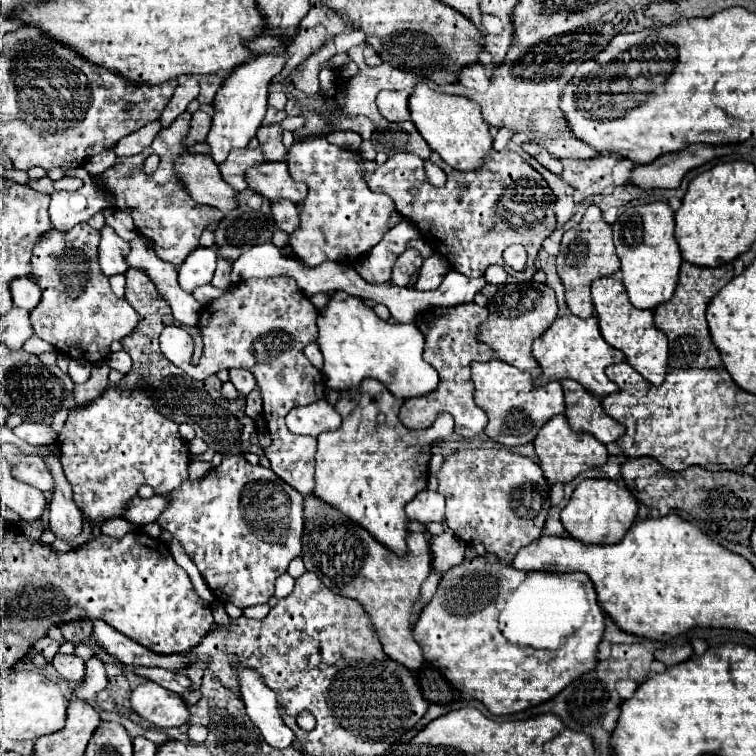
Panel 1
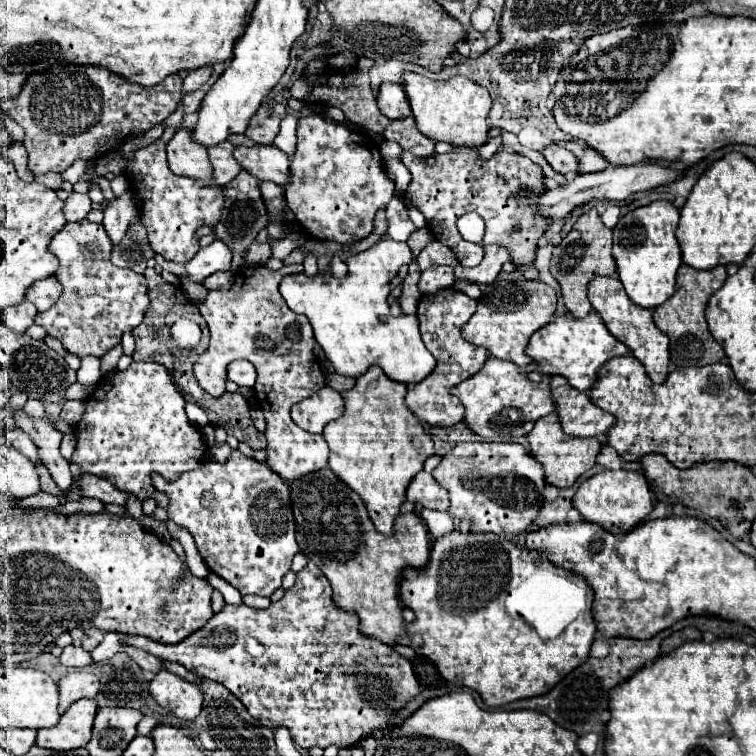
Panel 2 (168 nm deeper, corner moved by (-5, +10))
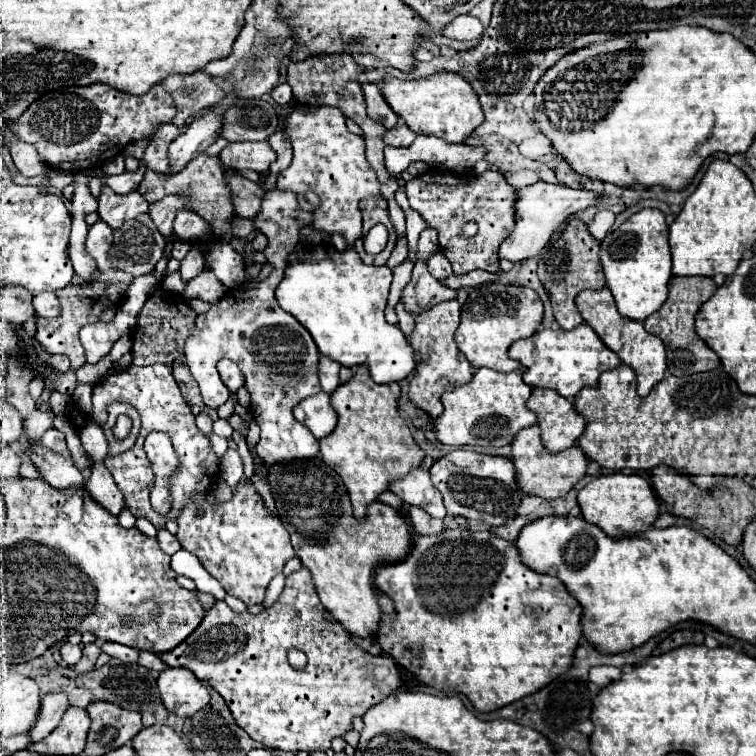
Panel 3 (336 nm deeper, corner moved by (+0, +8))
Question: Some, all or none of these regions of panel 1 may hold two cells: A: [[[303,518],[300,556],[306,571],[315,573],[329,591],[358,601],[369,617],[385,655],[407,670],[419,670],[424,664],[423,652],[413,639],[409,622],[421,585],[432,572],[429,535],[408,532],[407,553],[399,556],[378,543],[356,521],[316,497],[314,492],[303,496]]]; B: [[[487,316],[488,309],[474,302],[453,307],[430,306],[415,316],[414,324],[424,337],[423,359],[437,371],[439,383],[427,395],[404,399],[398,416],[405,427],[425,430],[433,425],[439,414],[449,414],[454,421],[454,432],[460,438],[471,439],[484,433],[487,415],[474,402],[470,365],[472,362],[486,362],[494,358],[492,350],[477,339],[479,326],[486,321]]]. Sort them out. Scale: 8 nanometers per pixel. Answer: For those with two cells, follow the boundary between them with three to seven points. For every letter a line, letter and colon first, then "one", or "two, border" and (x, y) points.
A: one
B: one

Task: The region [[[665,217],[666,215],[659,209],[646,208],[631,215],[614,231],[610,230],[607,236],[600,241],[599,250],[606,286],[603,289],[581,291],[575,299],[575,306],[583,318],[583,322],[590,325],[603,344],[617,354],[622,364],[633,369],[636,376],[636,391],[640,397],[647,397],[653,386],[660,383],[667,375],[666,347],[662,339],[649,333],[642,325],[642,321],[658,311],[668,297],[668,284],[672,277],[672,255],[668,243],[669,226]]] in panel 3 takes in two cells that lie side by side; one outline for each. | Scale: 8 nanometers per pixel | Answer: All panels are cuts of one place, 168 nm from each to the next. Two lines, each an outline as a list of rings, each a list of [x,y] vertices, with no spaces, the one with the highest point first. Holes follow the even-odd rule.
[[[642,209],[614,231],[610,230],[600,241],[599,258],[606,286],[615,299],[620,315],[626,319],[645,321],[667,300],[668,284],[672,277],[672,255],[665,217],[659,209]]]
[[[607,286],[603,289],[587,289],[579,292],[575,299],[575,306],[583,322],[591,326],[603,344],[617,354],[622,364],[633,369],[636,376],[637,395],[647,397],[653,386],[660,383],[667,375],[666,347],[662,339],[645,330],[642,322],[622,317]]]

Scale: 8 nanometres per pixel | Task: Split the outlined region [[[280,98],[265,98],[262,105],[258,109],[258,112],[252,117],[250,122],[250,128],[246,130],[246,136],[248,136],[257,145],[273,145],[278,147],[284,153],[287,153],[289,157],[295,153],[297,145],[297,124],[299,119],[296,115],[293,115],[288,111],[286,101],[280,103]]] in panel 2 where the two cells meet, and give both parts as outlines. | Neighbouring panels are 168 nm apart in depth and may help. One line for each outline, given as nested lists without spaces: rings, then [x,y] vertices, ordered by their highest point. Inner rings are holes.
[[[265,98],[258,112],[252,117],[248,136],[257,145],[273,145],[282,119],[289,113],[286,101],[280,103],[280,98]]]
[[[291,112],[286,114],[286,117],[282,119],[279,127],[278,135],[274,139],[274,146],[278,147],[284,153],[287,153],[289,157],[295,153],[297,145],[297,124],[299,119]]]

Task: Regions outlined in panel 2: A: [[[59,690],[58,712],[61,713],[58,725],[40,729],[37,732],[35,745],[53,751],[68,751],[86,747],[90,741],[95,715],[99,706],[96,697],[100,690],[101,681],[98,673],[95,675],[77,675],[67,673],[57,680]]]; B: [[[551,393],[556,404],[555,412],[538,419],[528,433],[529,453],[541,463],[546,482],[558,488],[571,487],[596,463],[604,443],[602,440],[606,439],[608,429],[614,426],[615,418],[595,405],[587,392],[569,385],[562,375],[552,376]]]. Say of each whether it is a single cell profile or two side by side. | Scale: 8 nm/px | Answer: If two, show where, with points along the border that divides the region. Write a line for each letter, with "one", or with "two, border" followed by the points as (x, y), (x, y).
A: two, border (94, 699), (78, 698), (61, 714)
B: two, border (555, 411), (561, 427), (571, 436), (595, 436), (602, 439)

